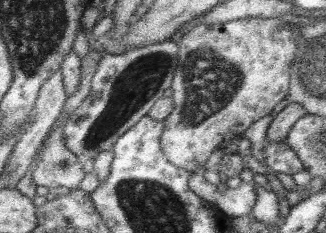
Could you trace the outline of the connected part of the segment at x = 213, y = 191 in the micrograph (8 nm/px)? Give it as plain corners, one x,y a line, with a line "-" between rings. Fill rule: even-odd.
202,170
192,172
189,187
207,203
218,207
223,213
231,217
249,216
257,197
253,185
242,182
237,188
227,188
218,191
215,184
205,180

